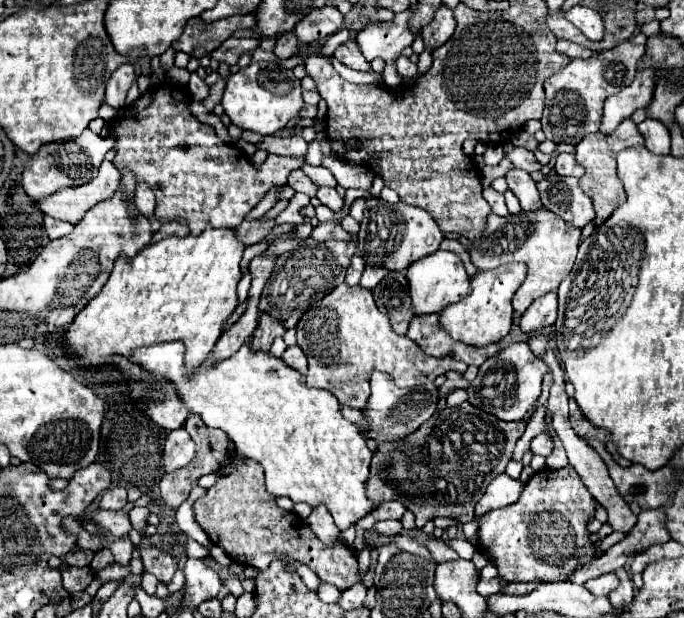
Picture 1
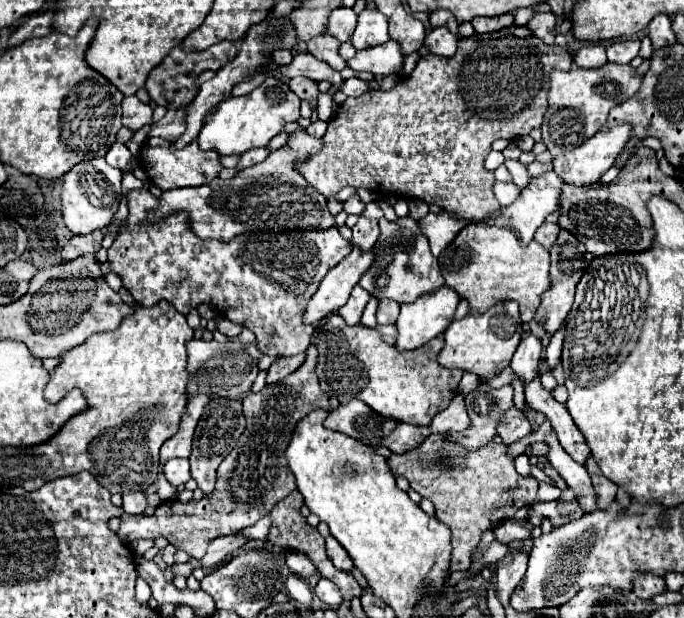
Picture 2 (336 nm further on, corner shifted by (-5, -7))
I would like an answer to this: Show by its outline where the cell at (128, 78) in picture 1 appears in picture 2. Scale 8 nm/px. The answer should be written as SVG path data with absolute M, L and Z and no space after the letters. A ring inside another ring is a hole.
M126 97L122 101L122 125L138 131L152 121L152 107L144 105L138 97Z

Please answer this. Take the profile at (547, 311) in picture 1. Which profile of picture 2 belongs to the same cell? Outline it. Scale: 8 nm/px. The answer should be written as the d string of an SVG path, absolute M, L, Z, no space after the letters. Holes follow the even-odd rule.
M528 335L520 341L514 357L512 357L512 363L510 363L510 369L514 371L514 375L518 375L524 383L530 383L538 377L538 361L540 361L540 351L542 351L542 345L540 345L540 339L536 339L534 335Z

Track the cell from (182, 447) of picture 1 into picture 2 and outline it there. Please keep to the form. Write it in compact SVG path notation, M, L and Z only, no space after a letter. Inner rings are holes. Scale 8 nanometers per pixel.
M168 459L162 467L162 473L174 487L184 485L190 479L190 463L188 459Z

